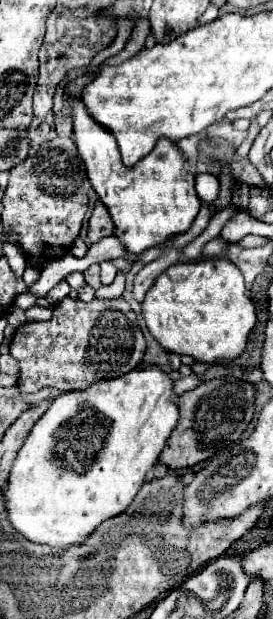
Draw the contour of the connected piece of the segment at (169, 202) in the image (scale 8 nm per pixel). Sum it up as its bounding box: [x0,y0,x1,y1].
[68,97,200,255]

